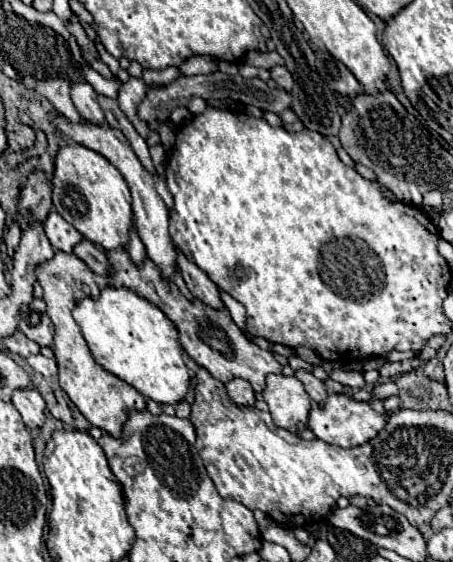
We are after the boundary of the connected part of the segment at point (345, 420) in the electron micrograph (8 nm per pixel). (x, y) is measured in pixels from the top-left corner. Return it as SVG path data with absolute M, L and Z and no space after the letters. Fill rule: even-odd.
M331 394L323 408L315 404L309 414L309 428L313 430L313 434L323 442L341 448L353 448L369 442L383 430L383 426L383 414L375 412L367 402L357 402L345 394Z

